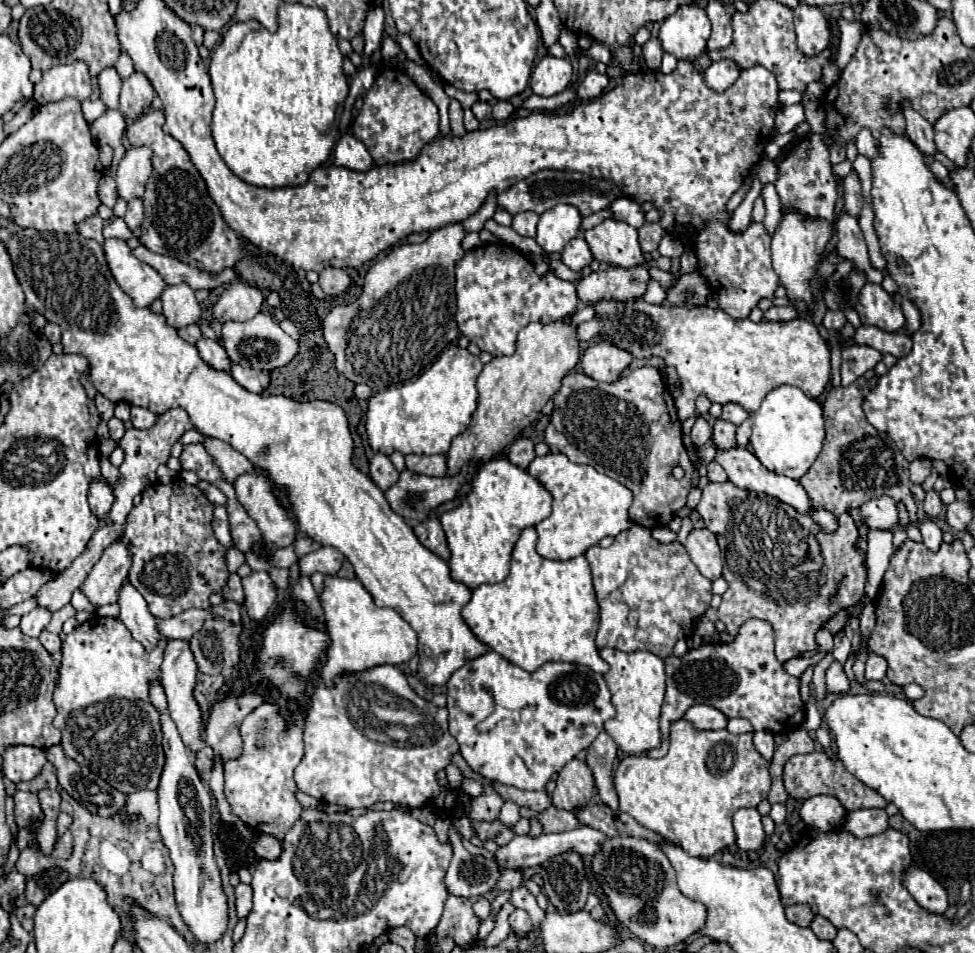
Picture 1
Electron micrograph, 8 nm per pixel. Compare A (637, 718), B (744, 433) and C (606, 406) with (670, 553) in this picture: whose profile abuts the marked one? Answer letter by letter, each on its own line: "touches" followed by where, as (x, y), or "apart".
A: touches (633, 650)
B: apart
C: touches (642, 526)

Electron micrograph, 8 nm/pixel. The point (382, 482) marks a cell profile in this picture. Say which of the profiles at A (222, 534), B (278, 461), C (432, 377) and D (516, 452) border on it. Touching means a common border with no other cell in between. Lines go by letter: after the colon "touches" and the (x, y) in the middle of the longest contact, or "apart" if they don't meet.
A: apart
B: touches (375, 483)
C: touches (383, 453)
D: apart

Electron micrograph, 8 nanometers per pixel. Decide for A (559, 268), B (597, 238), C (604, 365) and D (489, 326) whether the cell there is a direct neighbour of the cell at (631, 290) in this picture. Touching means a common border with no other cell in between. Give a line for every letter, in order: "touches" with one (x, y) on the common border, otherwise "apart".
A: touches (580, 277)
B: touches (629, 268)
C: apart
D: touches (576, 293)

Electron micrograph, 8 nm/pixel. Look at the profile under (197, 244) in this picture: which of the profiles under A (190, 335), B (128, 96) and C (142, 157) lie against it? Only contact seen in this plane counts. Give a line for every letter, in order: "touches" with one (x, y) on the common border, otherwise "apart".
A: apart
B: touches (137, 118)
C: touches (151, 163)

